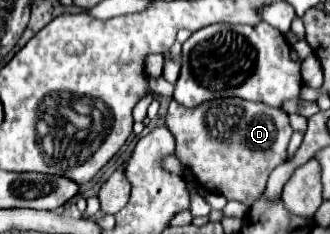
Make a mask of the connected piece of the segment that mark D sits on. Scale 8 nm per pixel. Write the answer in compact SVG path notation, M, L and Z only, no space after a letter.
M242 98L206 100L194 108L184 108L172 100L166 114L166 126L176 140L176 156L192 170L196 182L212 194L222 194L226 200L236 200L246 206L250 206L264 192L270 170L286 160L286 146L292 136L292 126L284 110Z

